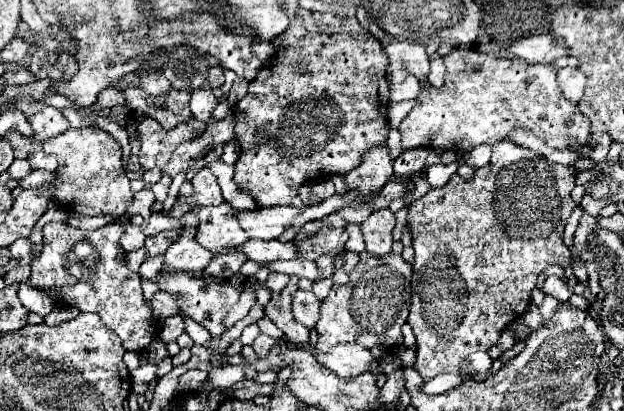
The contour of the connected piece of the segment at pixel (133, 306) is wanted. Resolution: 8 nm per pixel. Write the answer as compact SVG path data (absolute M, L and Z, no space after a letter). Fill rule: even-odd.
M47 223L43 227L43 251L37 263L31 267L29 283L45 291L57 303L73 305L79 311L97 313L101 323L121 337L127 351L141 351L157 337L159 321L155 321L151 307L147 307L143 301L139 275L125 263L125 253L119 243L123 233L125 229L115 223L109 223L97 231L81 231L67 223ZM81 243L89 243L93 247L95 259L89 263L89 267L85 267L77 255Z

